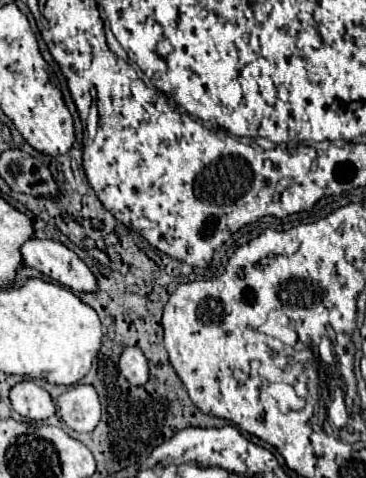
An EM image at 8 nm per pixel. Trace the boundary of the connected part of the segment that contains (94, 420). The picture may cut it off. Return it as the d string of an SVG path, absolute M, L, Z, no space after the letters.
M74 385L58 399L62 421L78 431L92 431L100 421L100 399L92 385Z

